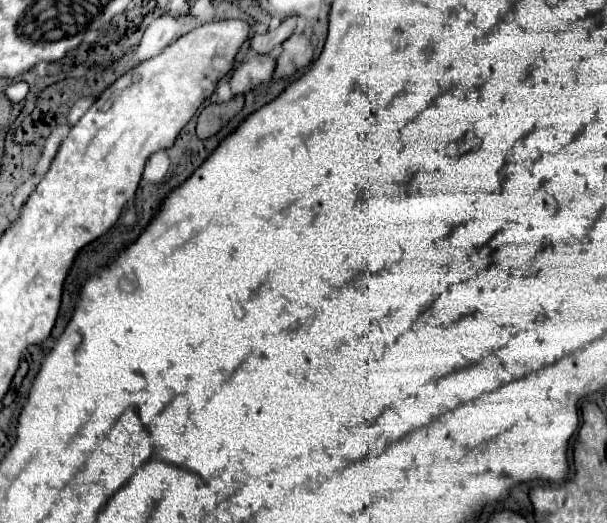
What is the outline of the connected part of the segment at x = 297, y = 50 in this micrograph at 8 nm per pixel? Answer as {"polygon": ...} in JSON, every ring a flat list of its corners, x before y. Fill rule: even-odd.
{"polygon":[[293,34,281,44,281,54,277,58,275,78,285,78,305,68,313,60,313,44,307,34]]}

